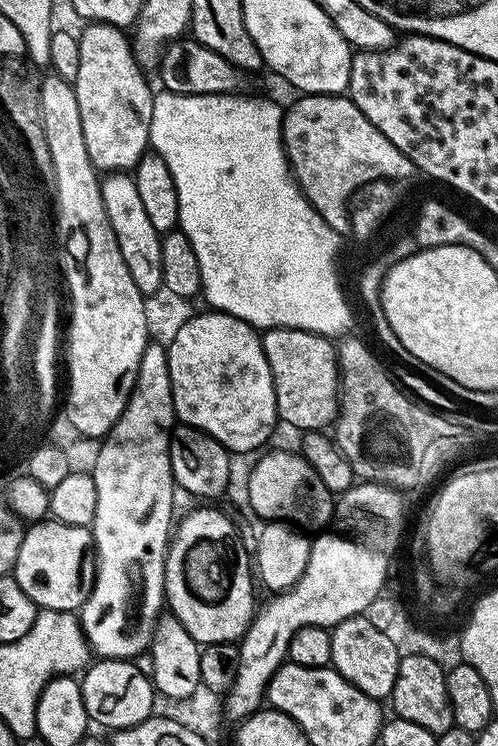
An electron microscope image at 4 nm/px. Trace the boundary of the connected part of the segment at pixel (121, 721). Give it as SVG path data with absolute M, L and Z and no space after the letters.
M97 659L83 669L80 689L82 702L86 702L89 721L93 725L101 724L107 730L138 726L138 722L153 715L152 708L158 701L158 693L152 687L149 673L139 668L132 660Z

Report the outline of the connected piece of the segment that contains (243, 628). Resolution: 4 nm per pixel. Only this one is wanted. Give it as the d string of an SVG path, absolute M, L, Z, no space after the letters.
M196 508L184 517L179 517L168 542L168 553L164 559L164 598L171 615L186 626L186 634L202 646L205 644L236 644L244 639L252 624L258 599L252 593L254 568L250 563L250 548L244 545L236 524L224 512L216 508Z

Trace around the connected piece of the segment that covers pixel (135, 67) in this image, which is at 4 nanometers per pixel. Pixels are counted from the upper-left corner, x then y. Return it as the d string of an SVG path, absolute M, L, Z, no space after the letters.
M95 22L85 23L83 27L84 33L81 31L78 36L78 78L74 81L74 87L78 111L82 114L82 138L86 138L86 154L90 154L90 162L101 173L128 174L150 148L148 135L154 88L148 85L149 77L134 58L132 42L125 29Z

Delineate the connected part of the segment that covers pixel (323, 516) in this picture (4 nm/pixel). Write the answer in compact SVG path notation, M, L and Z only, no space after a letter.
M274 450L255 464L248 480L250 508L264 522L289 522L308 532L323 531L333 523L335 493L323 485L304 456L292 452Z

